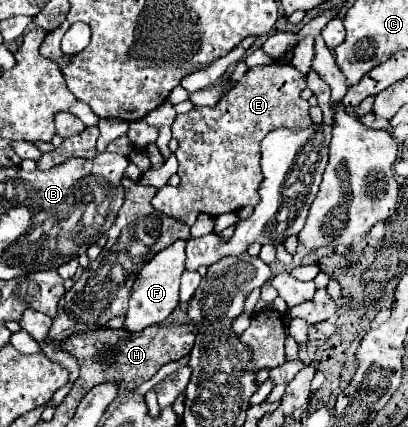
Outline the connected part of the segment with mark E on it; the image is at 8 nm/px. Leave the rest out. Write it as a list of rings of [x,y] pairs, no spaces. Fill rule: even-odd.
[[[271,62],[267,66],[255,66],[245,72],[245,76],[237,82],[233,90],[229,90],[213,108],[193,108],[187,114],[179,114],[173,122],[173,138],[179,140],[179,148],[175,152],[179,160],[179,186],[165,186],[161,188],[155,198],[151,200],[153,208],[193,226],[197,214],[205,212],[209,216],[219,216],[225,212],[237,212],[245,206],[257,206],[259,186],[261,186],[261,140],[275,128],[309,128],[309,102],[301,100],[301,90],[305,88],[305,74],[301,74],[289,62]]]

